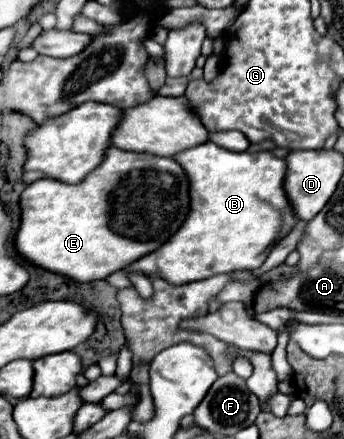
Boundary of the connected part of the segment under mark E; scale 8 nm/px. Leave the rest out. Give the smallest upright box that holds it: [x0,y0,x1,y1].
[17,146,189,280]

